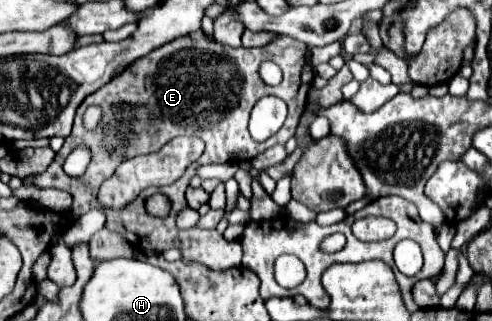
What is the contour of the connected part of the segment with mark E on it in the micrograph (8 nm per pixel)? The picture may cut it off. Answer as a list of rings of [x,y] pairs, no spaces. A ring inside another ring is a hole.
[[[195,31],[191,35],[179,37],[155,51],[151,51],[147,57],[141,57],[123,71],[121,77],[111,79],[107,85],[103,85],[97,93],[91,93],[81,105],[75,115],[75,125],[71,135],[65,139],[61,151],[55,155],[53,163],[37,177],[25,179],[25,185],[35,187],[57,187],[65,189],[73,195],[73,209],[71,213],[85,213],[91,207],[99,207],[99,183],[113,175],[115,167],[123,163],[129,157],[149,153],[145,131],[145,117],[155,117],[161,131],[175,131],[175,135],[197,135],[205,143],[205,151],[199,157],[197,165],[205,163],[227,163],[227,161],[251,161],[265,149],[285,143],[291,135],[295,135],[295,129],[299,125],[299,119],[307,105],[307,93],[313,83],[313,69],[307,65],[307,45],[299,43],[291,37],[281,37],[265,47],[239,47],[231,49],[225,45],[219,45],[215,41],[203,39],[203,31]],[[263,61],[273,61],[283,71],[283,81],[277,87],[269,87],[259,77],[259,67]],[[265,95],[275,95],[283,99],[289,107],[287,121],[279,129],[277,135],[271,139],[257,143],[251,139],[247,123],[253,105],[257,99]],[[87,105],[99,105],[103,107],[103,121],[97,131],[85,131],[83,127],[83,113]],[[143,109],[143,111],[133,111]],[[193,113],[201,115],[209,113],[207,121],[201,119],[199,127],[193,129]],[[85,143],[93,153],[93,163],[89,165],[87,173],[79,179],[63,175],[63,161],[65,157],[79,145]]]

